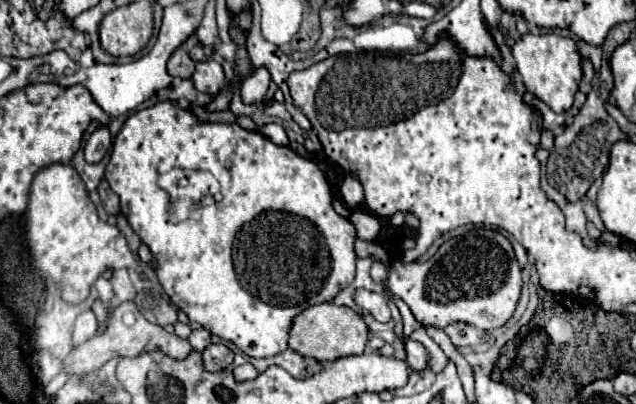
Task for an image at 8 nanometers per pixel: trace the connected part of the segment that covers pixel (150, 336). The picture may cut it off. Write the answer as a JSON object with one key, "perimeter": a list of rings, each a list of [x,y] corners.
{"perimeter":[[[128,301],[114,309],[102,335],[94,335],[86,343],[82,343],[70,351],[70,355],[64,359],[63,368],[69,375],[88,375],[88,373],[100,369],[110,357],[134,357],[134,355],[150,353],[150,351],[162,351],[174,359],[184,359],[192,351],[192,345],[186,339],[180,339],[180,337],[164,331],[160,325],[146,321],[142,317],[142,313],[136,309],[136,305],[132,301]]]}

